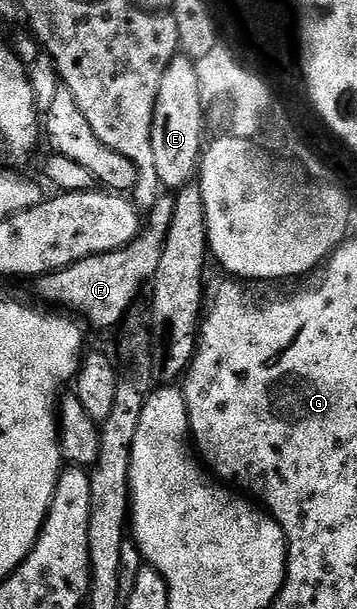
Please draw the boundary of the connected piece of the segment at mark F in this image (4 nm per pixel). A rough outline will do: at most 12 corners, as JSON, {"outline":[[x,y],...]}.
{"outline":[[162,195],[120,250],[37,277],[39,298],[116,327],[153,281],[176,214]]}

